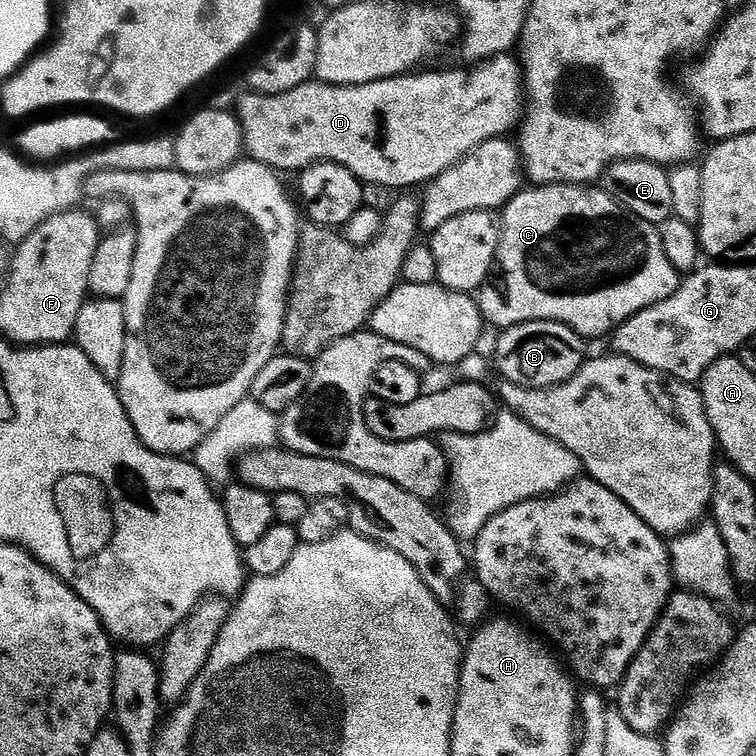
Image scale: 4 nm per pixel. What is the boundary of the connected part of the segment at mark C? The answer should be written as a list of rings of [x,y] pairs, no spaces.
[[[545,184],[520,191],[510,203],[504,205],[500,220],[500,245],[496,263],[492,265],[488,281],[480,287],[478,303],[485,321],[491,327],[493,324],[496,330],[513,328],[514,325],[522,324],[525,320],[557,320],[559,324],[575,330],[579,336],[591,338],[591,336],[605,335],[604,337],[607,337],[616,331],[616,327],[629,320],[634,314],[670,298],[670,294],[674,294],[680,288],[681,279],[681,273],[676,272],[674,266],[670,266],[670,258],[666,258],[666,250],[662,250],[659,227],[630,214],[630,210],[626,210],[621,204],[614,202],[614,198],[610,198],[610,194],[606,194],[603,187],[586,184]]]

